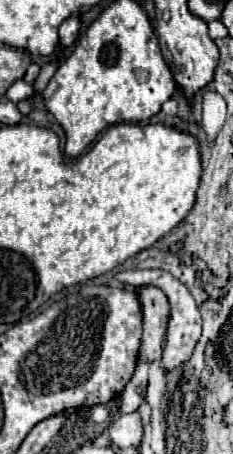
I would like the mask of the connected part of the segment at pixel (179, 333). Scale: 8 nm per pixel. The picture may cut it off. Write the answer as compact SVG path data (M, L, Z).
M124 270L116 274L116 280L126 282L126 284L154 284L158 288L162 288L162 292L168 296L170 304L172 304L172 312L170 312L170 322L168 322L168 342L166 342L166 352L160 360L160 366L164 372L172 372L178 370L184 362L190 360L200 334L202 334L202 320L200 320L200 310L196 308L196 302L192 298L192 294L188 292L188 288L176 280L170 272L164 270Z

